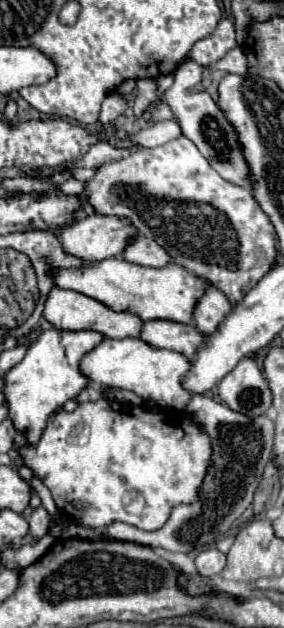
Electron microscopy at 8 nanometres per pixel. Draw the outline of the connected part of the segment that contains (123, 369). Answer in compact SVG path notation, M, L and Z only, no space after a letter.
M104 339L100 345L96 345L80 363L80 371L90 377L94 383L102 383L114 389L128 389L134 391L144 401L154 401L160 407L174 407L174 409L186 409L192 393L184 387L184 377L190 371L190 361L168 349L152 347L150 343L142 339Z

